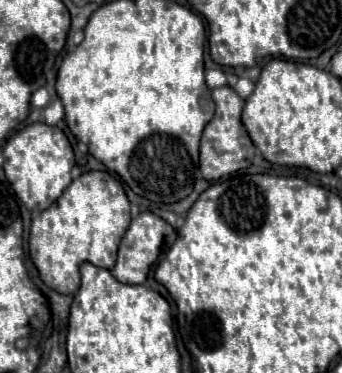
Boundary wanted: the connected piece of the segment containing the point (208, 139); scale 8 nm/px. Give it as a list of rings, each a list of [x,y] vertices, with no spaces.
[[[228,85],[212,89],[212,99],[216,103],[216,113],[214,113],[214,119],[206,125],[202,133],[202,143],[200,143],[200,171],[202,171],[202,177],[208,181],[216,181],[238,169],[250,167],[254,159],[254,151],[256,151],[240,119],[242,109],[244,109],[244,99]]]

